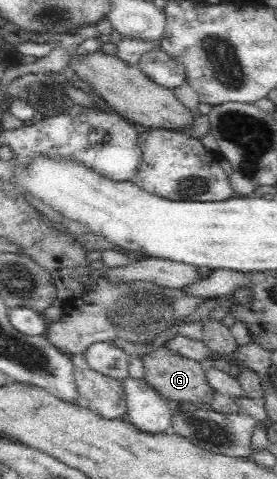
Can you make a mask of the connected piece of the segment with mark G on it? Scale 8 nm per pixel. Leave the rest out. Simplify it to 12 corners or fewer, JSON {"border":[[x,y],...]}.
{"border":[[162,346],[142,356],[145,379],[173,403],[211,403],[202,363]]}

